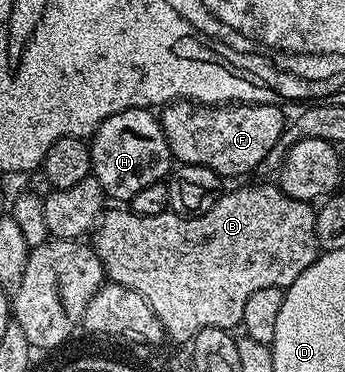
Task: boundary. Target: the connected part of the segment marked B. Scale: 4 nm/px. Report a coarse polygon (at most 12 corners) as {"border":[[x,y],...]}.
{"border":[[311,203],[108,210],[93,246],[166,338],[238,328],[321,254]]}

